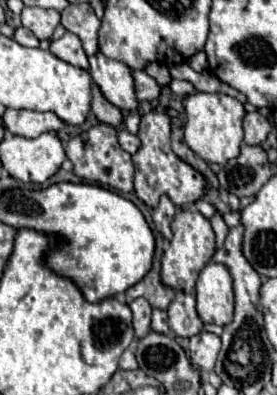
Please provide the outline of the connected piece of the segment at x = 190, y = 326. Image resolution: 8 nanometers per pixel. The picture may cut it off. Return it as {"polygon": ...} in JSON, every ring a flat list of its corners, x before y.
{"polygon":[[178,291,168,307,168,325,176,337,194,337,204,323,196,313,196,297]]}

